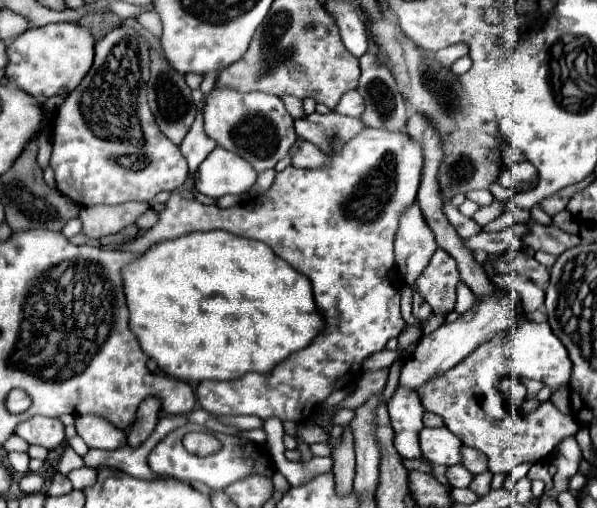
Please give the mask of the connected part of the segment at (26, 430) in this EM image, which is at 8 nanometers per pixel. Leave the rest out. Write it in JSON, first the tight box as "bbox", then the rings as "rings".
{"bbox":[16,416,66,450],"rings":[[[34,416],[28,422],[22,422],[16,428],[16,434],[24,438],[28,444],[38,444],[46,450],[56,450],[66,442],[64,424],[56,418],[46,416]]]}

